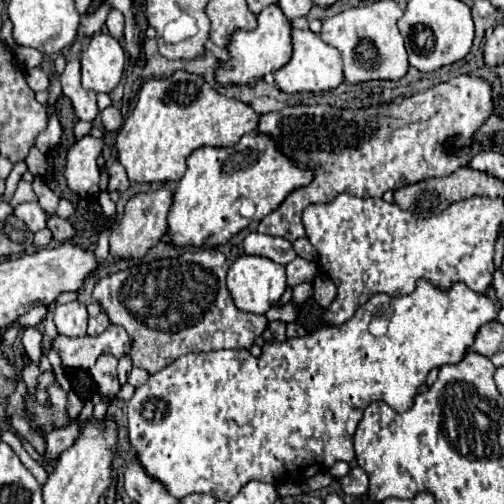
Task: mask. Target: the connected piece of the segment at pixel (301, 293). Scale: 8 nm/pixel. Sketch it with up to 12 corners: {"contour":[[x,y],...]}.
{"contour":[[300,282],[292,300],[300,306],[314,294],[314,282]]}

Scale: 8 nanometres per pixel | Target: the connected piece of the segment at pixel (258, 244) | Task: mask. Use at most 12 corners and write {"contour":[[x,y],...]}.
{"contour":[[252,232],[244,252],[290,264],[296,258],[292,242]]}

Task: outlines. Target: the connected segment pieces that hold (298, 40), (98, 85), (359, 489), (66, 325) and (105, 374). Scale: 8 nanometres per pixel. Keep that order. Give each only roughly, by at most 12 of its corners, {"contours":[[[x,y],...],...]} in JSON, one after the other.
{"contours":[[[292,28],[292,60],[274,72],[286,94],[344,82],[342,54]],[[110,34],[80,54],[82,86],[110,94],[126,54]],[[356,466],[340,478],[346,494],[368,492],[368,474]],[[56,306],[54,322],[64,336],[86,336],[86,306]],[[102,354],[88,370],[104,398],[120,390],[118,360]]]}

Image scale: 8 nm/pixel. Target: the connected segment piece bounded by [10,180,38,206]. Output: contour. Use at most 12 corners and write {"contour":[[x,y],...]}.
{"contour":[[20,180],[10,204],[36,202],[32,184]]}

